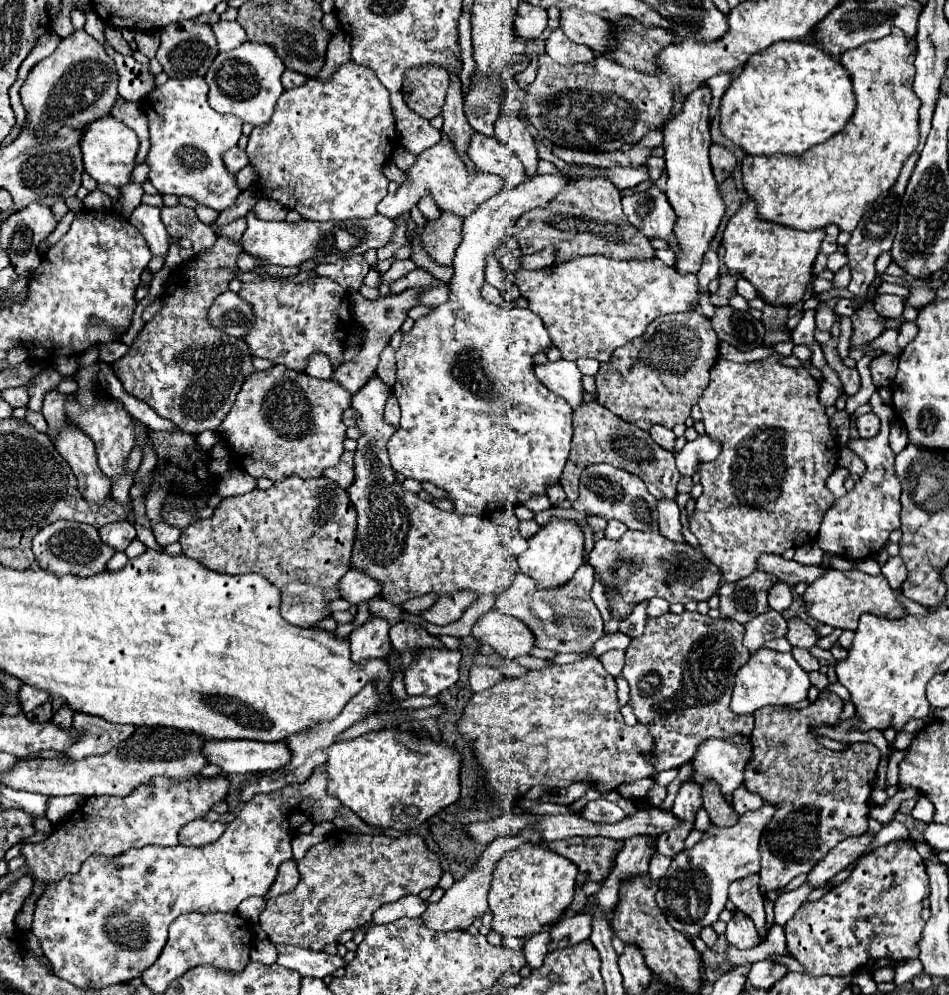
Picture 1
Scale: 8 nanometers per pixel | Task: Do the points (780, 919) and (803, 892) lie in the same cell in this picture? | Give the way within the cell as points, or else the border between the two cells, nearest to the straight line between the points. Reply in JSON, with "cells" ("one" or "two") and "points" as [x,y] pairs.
{"cells":"one","points":[[793,905]]}

